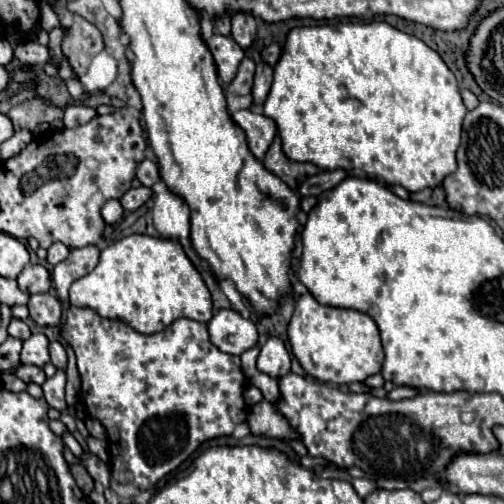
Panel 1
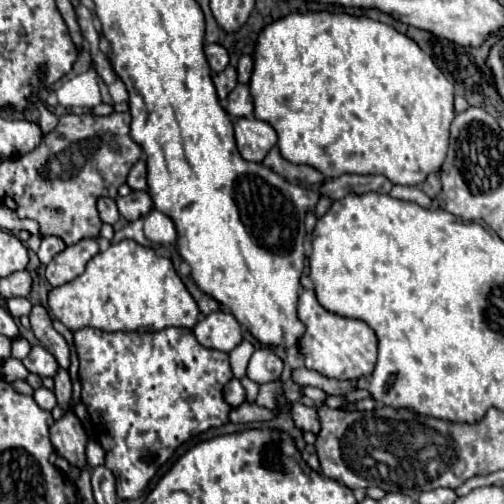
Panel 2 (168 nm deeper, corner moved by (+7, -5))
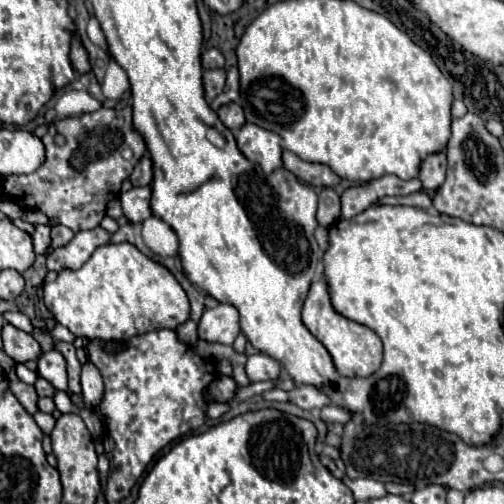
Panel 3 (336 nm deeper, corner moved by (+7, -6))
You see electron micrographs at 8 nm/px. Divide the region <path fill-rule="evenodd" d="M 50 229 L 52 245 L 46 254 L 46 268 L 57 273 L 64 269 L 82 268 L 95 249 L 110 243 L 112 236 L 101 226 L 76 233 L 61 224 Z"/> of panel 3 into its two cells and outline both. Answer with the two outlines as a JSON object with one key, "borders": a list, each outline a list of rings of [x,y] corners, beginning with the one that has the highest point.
{"borders":[[[[57,224],[53,227],[50,227],[50,229],[51,229],[50,235],[52,239],[52,245],[51,249],[48,250],[47,253],[51,253],[52,250],[55,250],[55,248],[65,246],[70,242],[71,239],[74,238],[73,230],[71,230],[71,228],[67,228],[67,226]]],[[[101,226],[76,232],[68,244],[46,254],[46,268],[57,273],[64,269],[79,270],[89,260],[95,249],[110,243],[111,236],[112,234]]]]}

